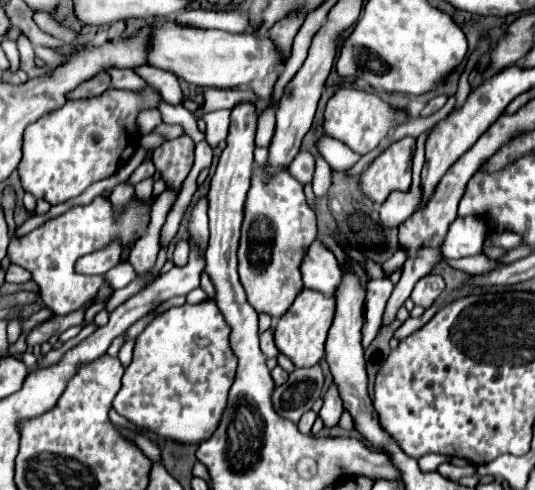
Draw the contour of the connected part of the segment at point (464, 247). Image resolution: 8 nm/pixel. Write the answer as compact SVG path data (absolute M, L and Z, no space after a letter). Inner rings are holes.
M458 217L446 235L442 255L448 259L462 259L482 253L486 225L480 217Z

